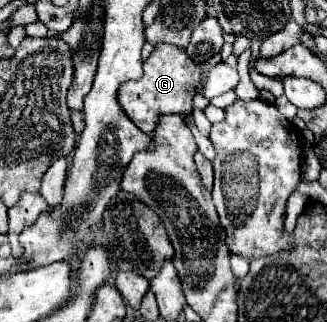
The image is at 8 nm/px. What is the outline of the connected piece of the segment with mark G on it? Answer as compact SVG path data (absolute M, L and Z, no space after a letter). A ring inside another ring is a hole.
M158 43L152 51L152 55L144 61L144 75L138 81L126 81L118 89L118 103L124 109L124 113L130 117L138 129L144 133L152 133L156 127L156 119L166 113L188 113L192 111L192 85L200 83L200 67L184 53L184 49L170 45L170 43Z

